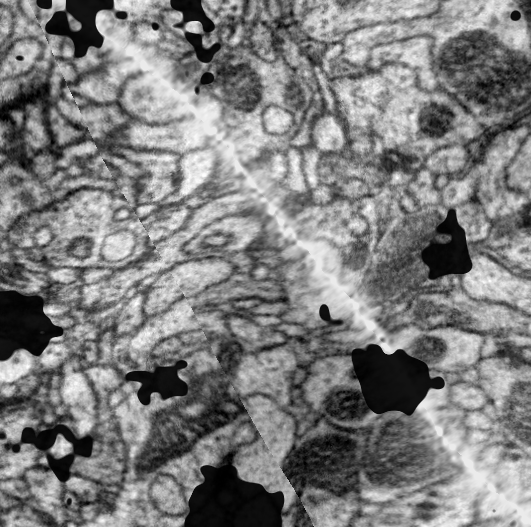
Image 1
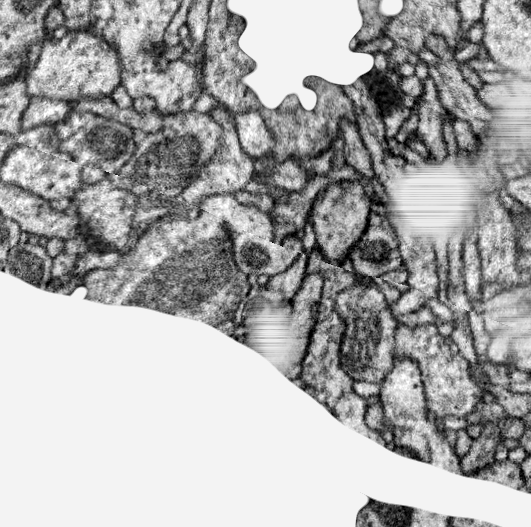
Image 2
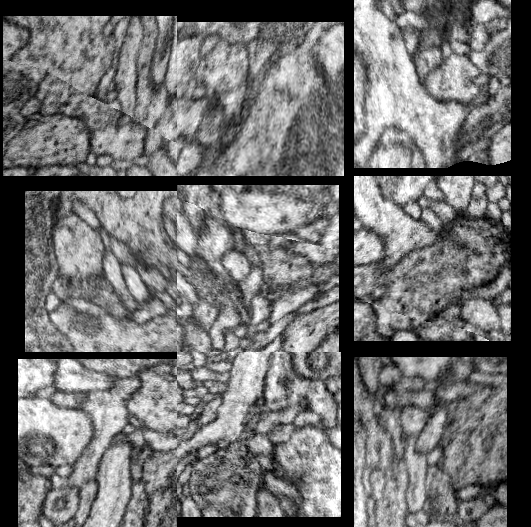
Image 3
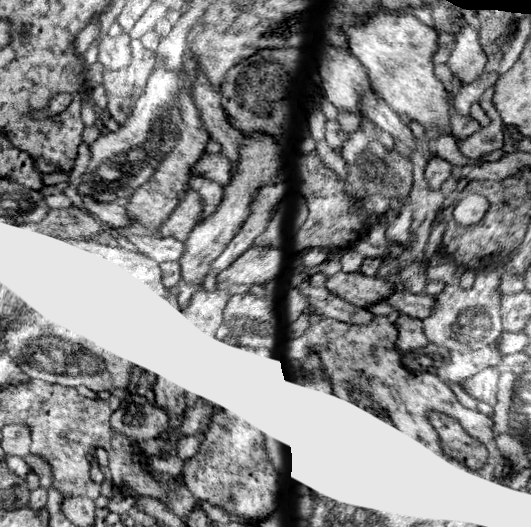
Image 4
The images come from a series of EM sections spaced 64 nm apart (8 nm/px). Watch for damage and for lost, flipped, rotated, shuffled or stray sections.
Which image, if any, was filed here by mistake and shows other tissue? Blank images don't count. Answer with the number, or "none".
1

